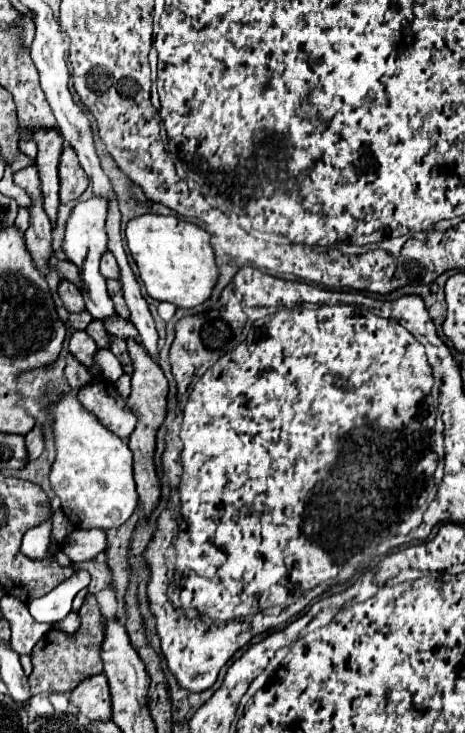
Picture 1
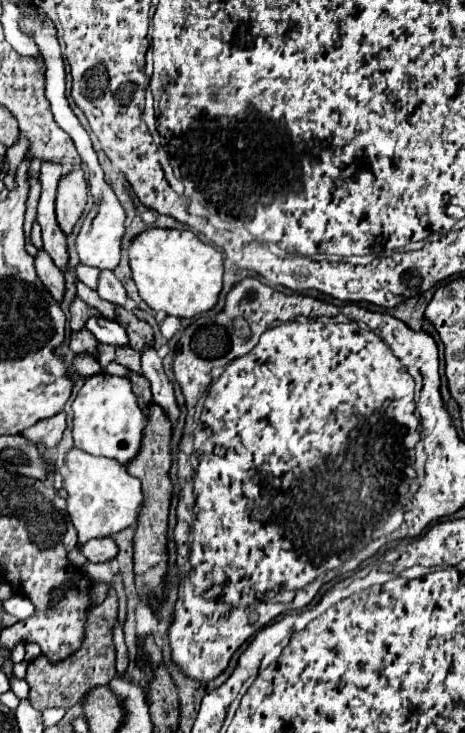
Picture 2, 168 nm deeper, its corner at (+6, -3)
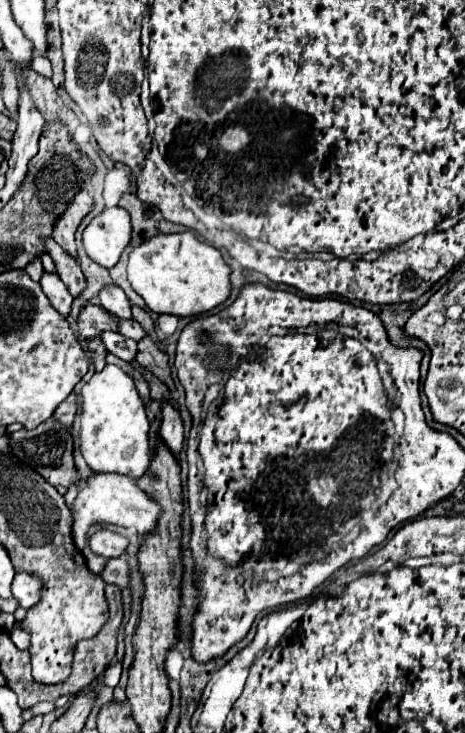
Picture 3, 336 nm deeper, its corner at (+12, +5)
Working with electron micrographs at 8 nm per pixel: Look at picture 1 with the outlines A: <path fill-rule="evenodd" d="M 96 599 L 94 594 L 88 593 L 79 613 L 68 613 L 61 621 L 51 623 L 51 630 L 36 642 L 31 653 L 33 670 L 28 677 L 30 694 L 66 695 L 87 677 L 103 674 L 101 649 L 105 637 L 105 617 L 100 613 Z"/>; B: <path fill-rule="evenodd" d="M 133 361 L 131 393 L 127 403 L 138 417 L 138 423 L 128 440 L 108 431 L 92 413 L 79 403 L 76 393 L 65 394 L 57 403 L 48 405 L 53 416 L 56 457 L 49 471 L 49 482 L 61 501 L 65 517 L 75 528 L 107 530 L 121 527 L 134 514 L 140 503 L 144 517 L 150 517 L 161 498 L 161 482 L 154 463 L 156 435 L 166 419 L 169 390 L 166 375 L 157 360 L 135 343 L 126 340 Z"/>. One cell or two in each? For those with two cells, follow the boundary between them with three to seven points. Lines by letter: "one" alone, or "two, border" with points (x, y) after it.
A: two, border (79, 613), (80, 623), (77, 631), (72, 635), (59, 630), (51, 630)
B: two, border (127, 440), (126, 444), (132, 453), (132, 478), (139, 502)

